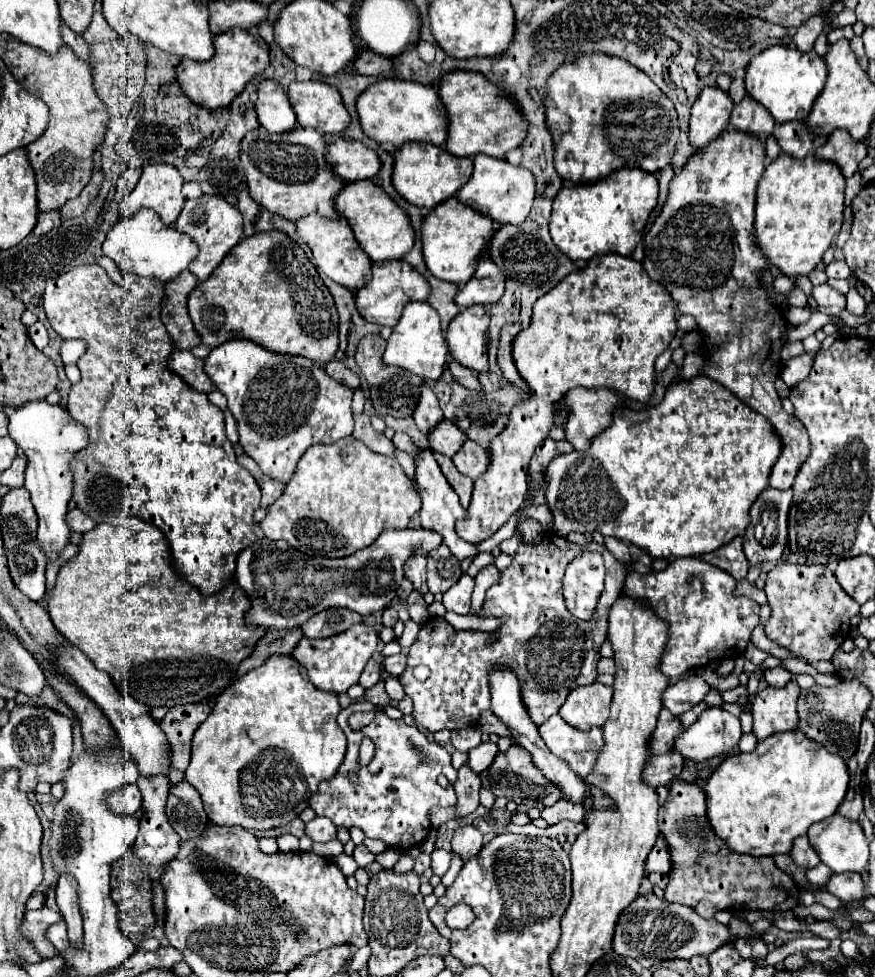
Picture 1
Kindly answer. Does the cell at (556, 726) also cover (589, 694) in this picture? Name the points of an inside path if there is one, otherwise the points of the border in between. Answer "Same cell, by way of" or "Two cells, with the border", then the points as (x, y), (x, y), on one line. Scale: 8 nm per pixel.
Two cells, with the border (558, 714), (562, 716), (562, 719), (568, 725), (580, 731), (591, 731), (594, 727), (603, 728)

